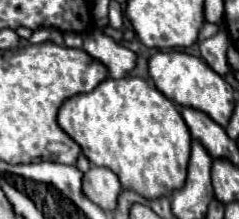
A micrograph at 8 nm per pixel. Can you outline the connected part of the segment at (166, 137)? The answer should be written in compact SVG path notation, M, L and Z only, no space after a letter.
M106 78L92 92L68 98L58 112L58 124L72 140L82 146L82 152L92 164L110 168L126 190L132 188L144 198L160 198L172 194L174 190L180 190L180 186L184 186L186 182L186 166L192 142L190 130L178 106L142 78Z

